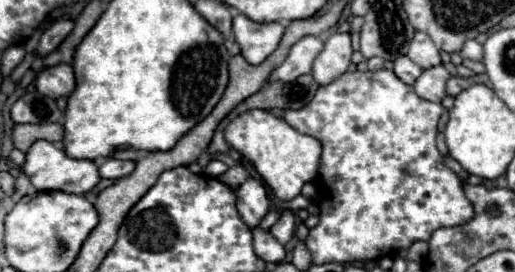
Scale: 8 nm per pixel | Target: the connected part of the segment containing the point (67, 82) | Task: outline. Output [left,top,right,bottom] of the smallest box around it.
[36,64,76,98]

